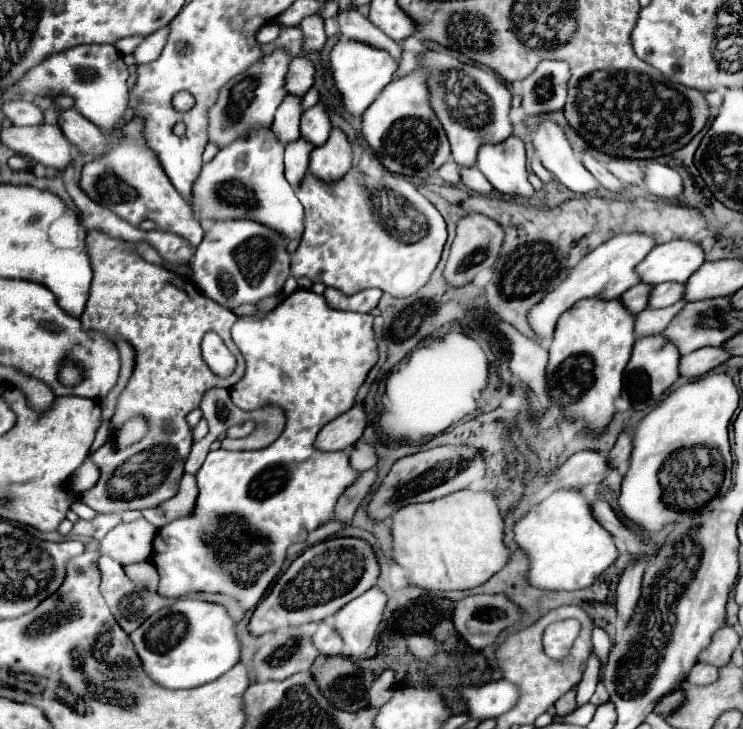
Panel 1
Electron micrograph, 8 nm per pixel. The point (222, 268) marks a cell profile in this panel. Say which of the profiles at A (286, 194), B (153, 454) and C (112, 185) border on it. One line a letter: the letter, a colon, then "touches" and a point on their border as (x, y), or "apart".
A: touches (252, 220)
B: touches (208, 297)
C: touches (201, 238)

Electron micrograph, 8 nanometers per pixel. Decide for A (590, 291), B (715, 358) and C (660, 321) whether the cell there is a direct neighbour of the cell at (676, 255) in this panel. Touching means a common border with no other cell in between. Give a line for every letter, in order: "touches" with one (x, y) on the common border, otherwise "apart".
A: touches (640, 261)
B: apart
C: apart

